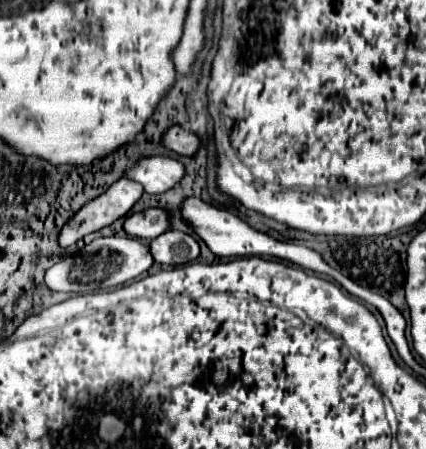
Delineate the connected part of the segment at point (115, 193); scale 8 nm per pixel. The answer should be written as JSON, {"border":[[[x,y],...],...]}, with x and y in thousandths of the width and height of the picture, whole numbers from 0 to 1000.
{"border":[[[298,394],[279,399],[242,434],[190,461],[190,470],[181,470],[157,492],[157,501],[143,510],[138,546],[167,550],[200,523],[232,514],[261,501],[265,492],[284,488],[308,470],[308,461],[331,443],[331,434],[336,416],[322,403],[308,403]]]}

